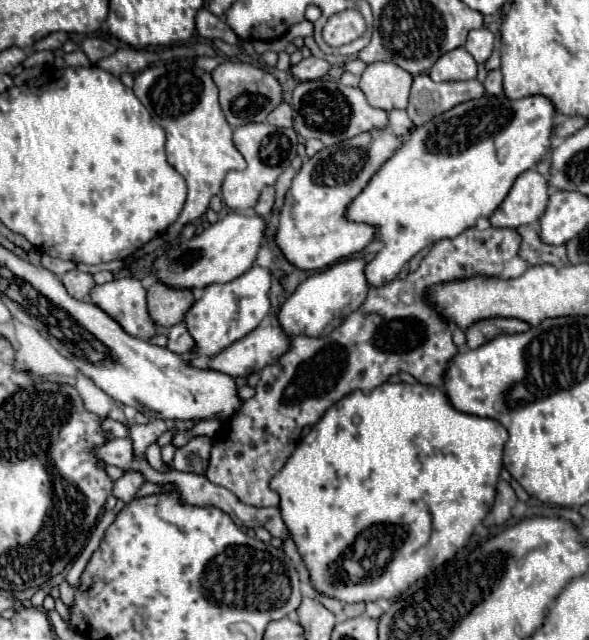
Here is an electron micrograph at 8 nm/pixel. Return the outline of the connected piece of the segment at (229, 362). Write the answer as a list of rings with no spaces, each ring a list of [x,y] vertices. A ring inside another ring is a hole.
[[[278,325],[258,327],[240,341],[226,347],[210,359],[208,369],[226,373],[230,377],[248,377],[272,365],[288,349],[288,337]]]

